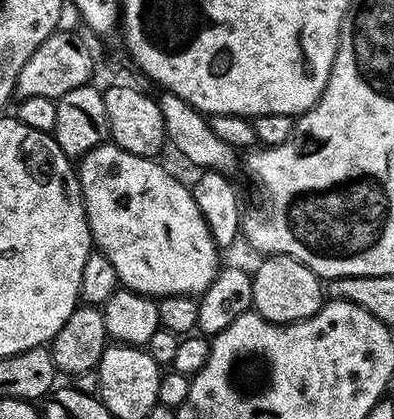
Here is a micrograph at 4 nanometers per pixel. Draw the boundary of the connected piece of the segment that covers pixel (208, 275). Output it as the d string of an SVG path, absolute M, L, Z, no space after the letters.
M116 144L103 145L83 159L79 177L93 240L96 249L105 253L104 261L124 289L154 300L201 296L211 288L222 269L222 255L207 228L207 220L203 220L203 212L199 212L199 204L193 199L192 189L185 187L175 175L168 174L159 163L121 150Z

